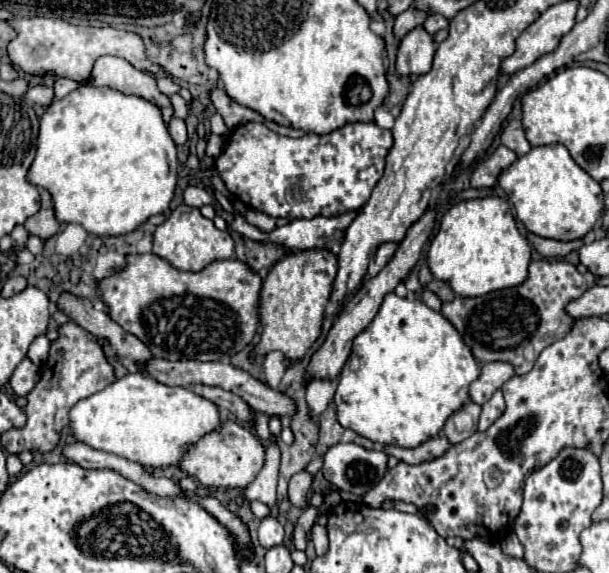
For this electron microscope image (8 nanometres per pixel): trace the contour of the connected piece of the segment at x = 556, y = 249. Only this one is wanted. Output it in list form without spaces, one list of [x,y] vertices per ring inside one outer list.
[[[528,233],[528,241],[546,257],[546,259],[552,259],[552,257],[564,257],[566,253],[570,253],[572,249],[576,249],[582,241],[570,241],[570,243],[556,243],[554,239],[542,239],[542,237],[536,237],[532,233]]]

